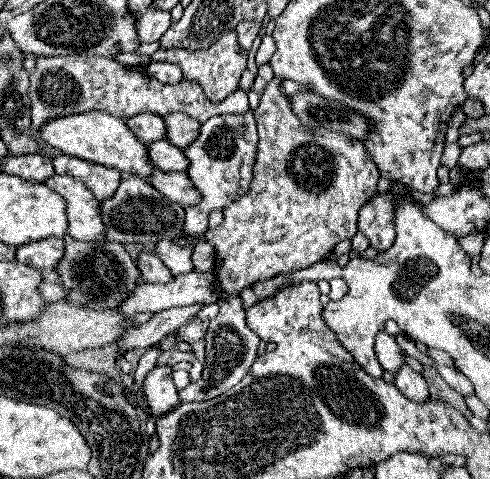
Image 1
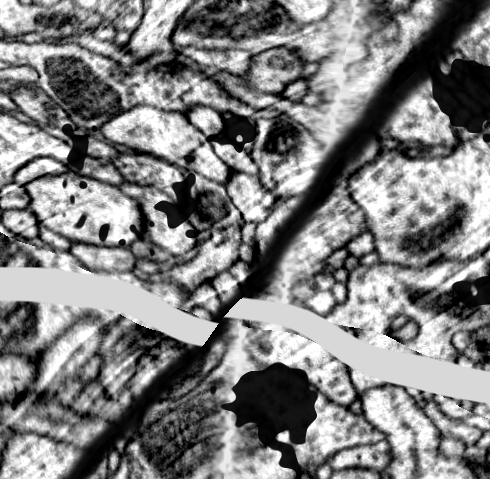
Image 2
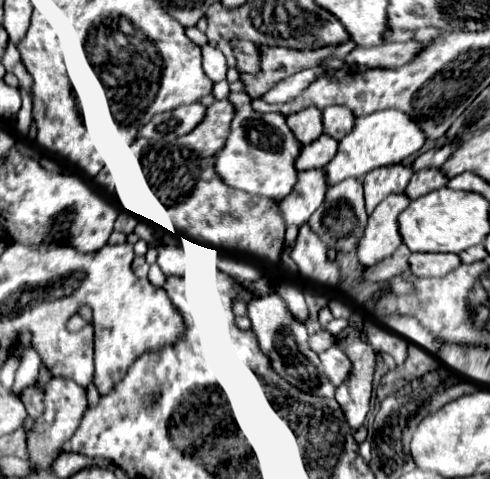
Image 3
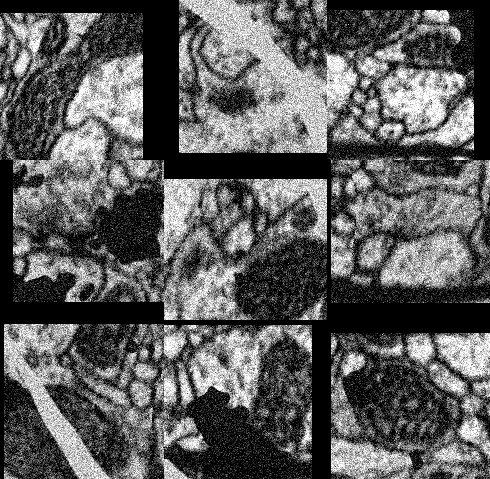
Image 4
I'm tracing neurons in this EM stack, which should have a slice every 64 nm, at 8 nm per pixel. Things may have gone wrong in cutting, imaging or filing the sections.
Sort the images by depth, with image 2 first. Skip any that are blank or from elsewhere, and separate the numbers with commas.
2, 3, 1, 4

